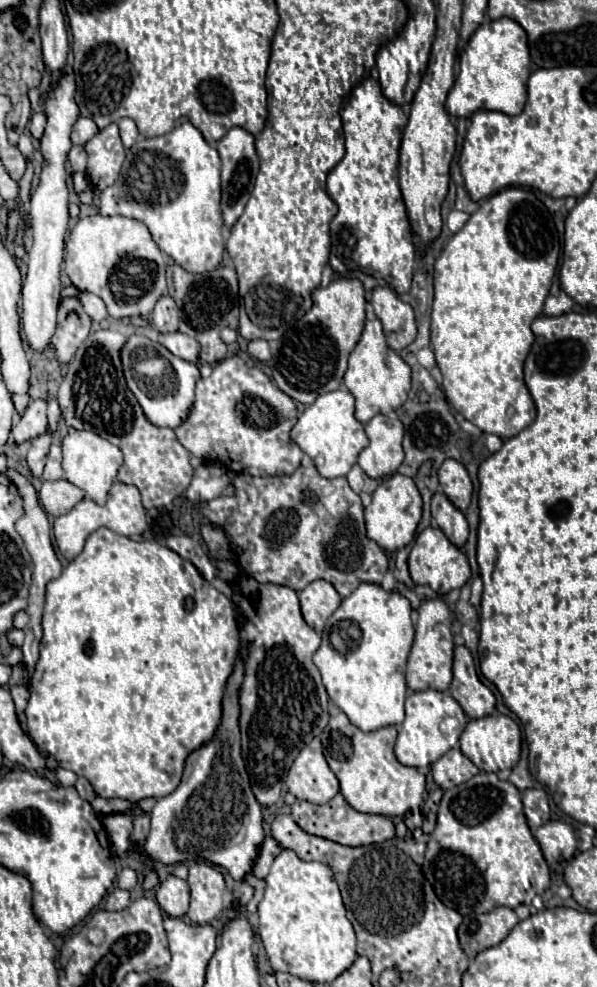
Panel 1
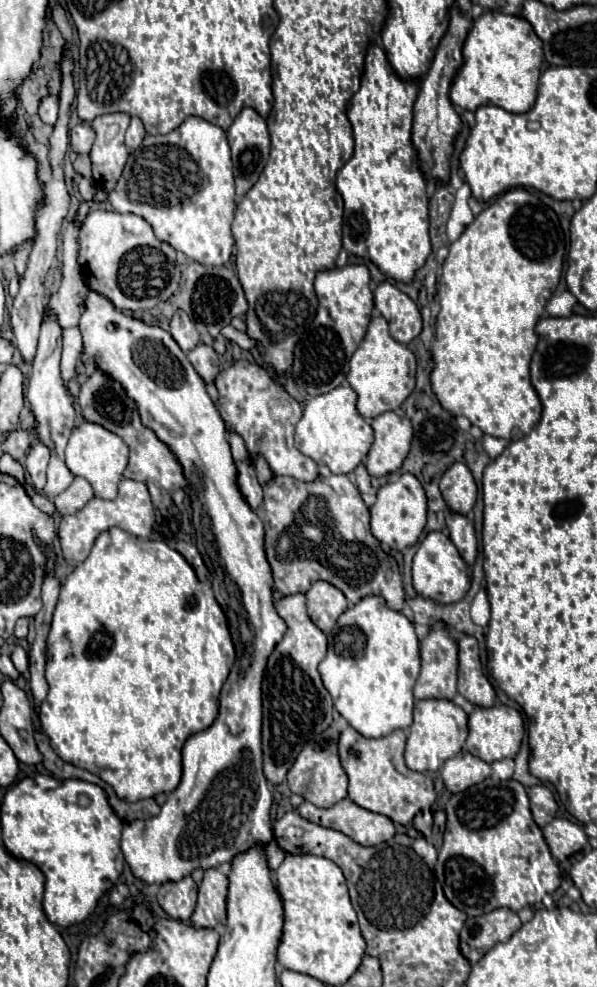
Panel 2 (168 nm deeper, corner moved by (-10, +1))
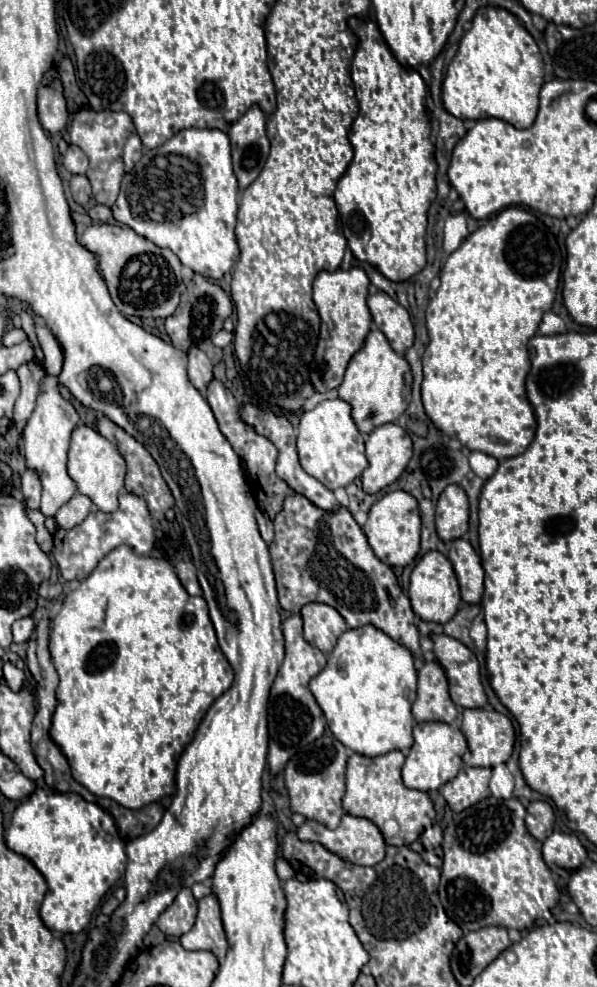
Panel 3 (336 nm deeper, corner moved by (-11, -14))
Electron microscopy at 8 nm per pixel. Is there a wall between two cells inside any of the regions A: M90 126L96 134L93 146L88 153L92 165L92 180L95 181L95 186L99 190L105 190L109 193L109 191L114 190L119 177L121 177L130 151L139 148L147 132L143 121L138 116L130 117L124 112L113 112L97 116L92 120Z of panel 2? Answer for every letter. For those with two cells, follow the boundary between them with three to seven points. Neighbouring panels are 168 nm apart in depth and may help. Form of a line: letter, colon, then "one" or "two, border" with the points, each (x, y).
A: two, border (130, 117), (123, 139), (129, 151)

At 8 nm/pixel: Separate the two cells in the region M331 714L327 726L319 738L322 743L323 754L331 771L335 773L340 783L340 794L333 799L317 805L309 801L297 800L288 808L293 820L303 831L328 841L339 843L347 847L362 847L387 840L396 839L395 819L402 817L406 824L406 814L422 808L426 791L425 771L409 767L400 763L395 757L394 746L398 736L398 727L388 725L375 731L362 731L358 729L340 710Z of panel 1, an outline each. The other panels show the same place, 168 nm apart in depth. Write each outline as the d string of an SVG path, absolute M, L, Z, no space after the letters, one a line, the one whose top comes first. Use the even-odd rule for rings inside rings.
M340 710L335 711L335 713L337 715L331 714L327 726L319 738L327 764L340 783L340 794L345 797L353 809L361 813L386 815L394 819L402 817L406 824L406 814L422 808L427 795L426 776L425 771L403 765L395 757L394 746L398 736L398 727L388 725L388 727L381 727L375 731L365 732L353 725L345 713Z
M341 794L335 795L333 799L330 799L324 805L297 800L288 808L288 813L291 814L295 823L306 833L347 847L362 847L396 839L394 818L386 815L361 813L353 809Z

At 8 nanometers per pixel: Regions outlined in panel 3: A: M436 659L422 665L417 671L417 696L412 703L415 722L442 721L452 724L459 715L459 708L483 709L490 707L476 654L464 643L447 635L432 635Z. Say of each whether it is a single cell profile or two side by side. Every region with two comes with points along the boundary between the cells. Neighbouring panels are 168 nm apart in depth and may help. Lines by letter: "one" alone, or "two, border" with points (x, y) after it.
A: two, border (434, 660), (443, 668), (447, 676), (449, 696), (458, 708)

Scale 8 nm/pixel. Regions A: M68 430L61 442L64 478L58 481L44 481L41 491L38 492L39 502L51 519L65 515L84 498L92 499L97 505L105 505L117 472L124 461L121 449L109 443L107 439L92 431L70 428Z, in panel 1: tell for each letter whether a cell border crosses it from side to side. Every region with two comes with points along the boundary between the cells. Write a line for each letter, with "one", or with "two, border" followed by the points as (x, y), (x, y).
A: two, border (63, 478), (77, 486), (86, 497)

